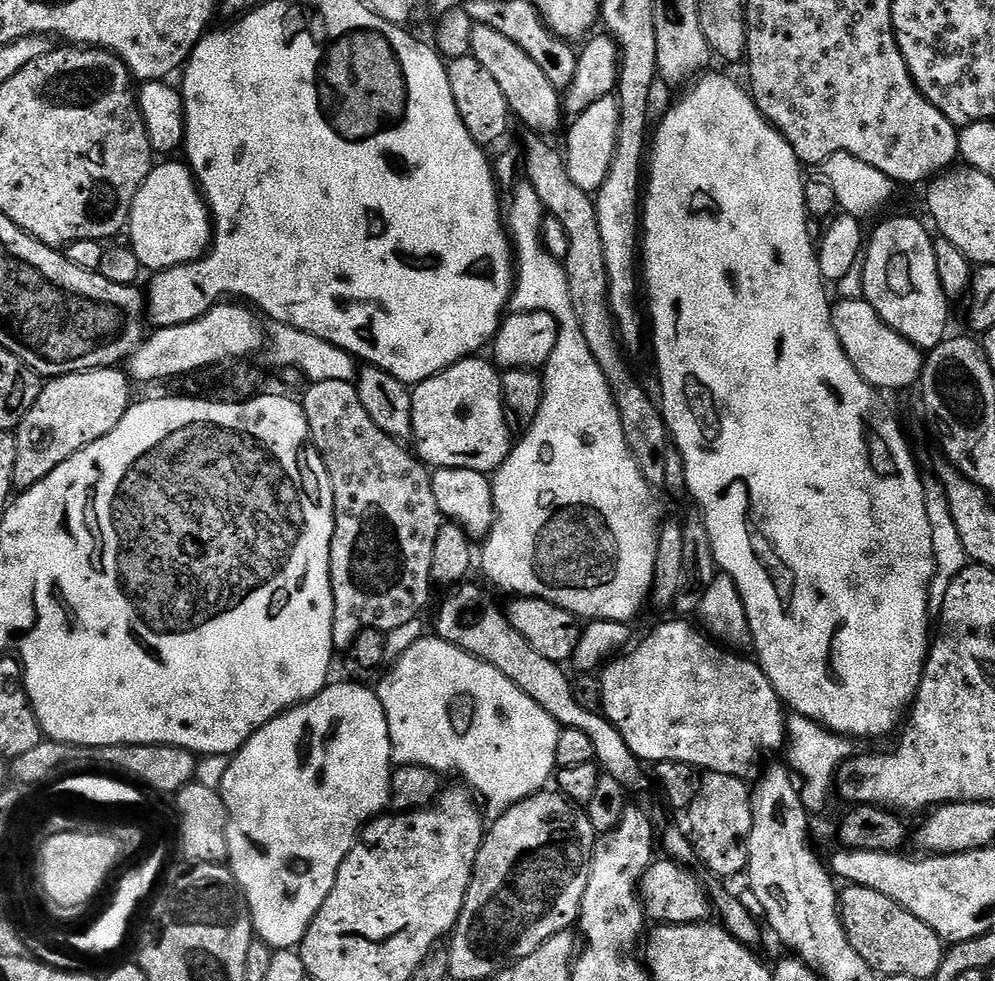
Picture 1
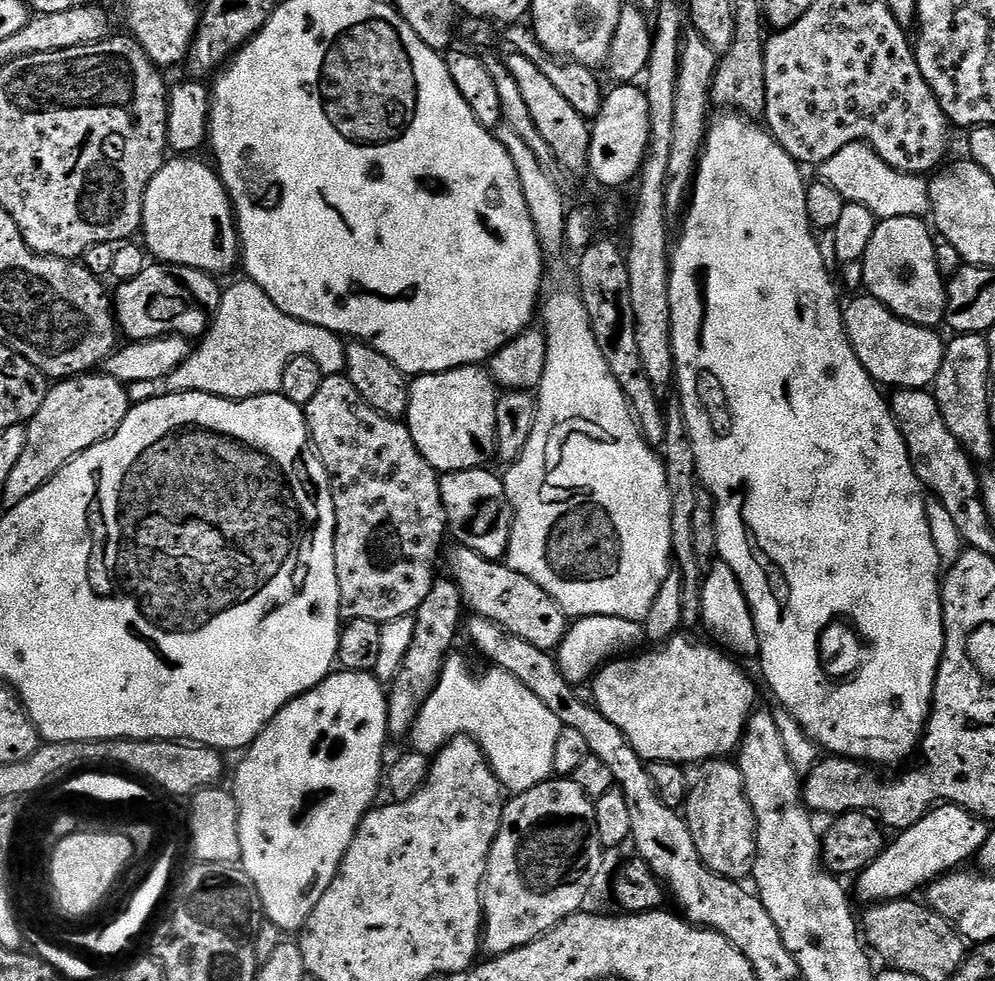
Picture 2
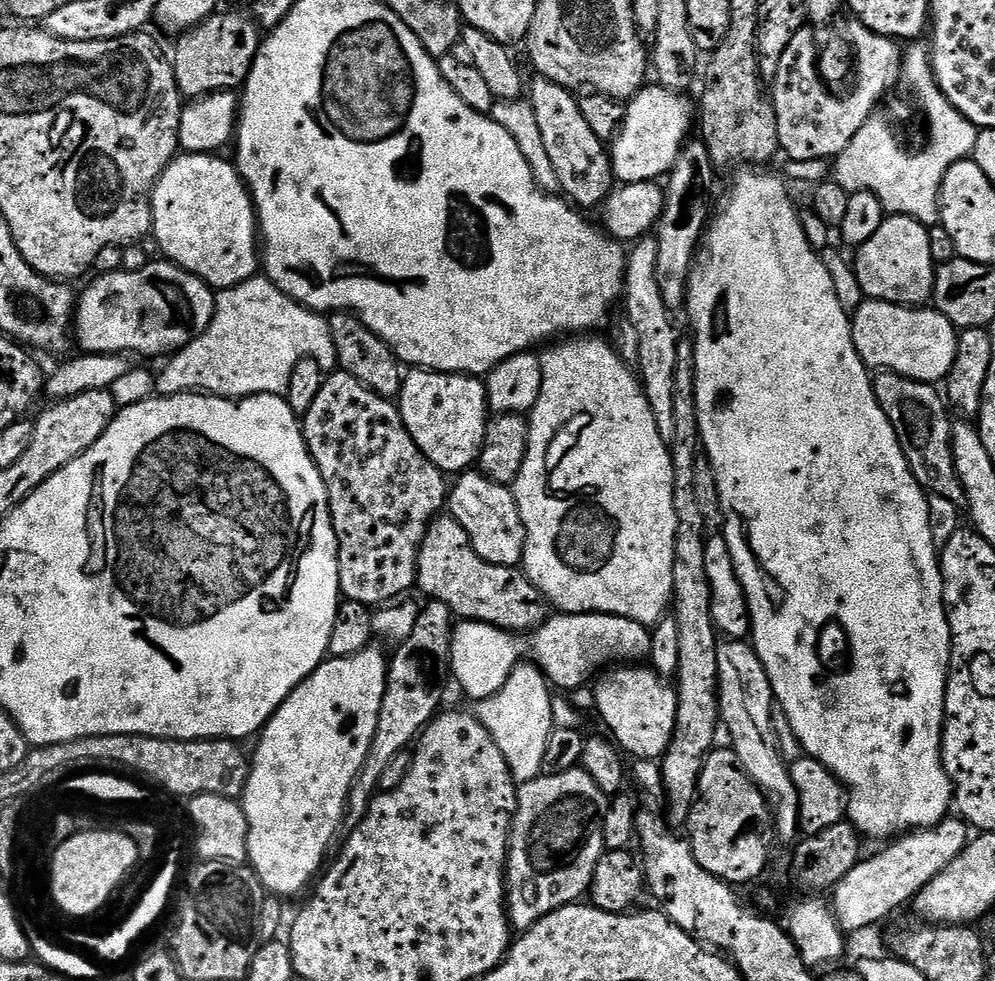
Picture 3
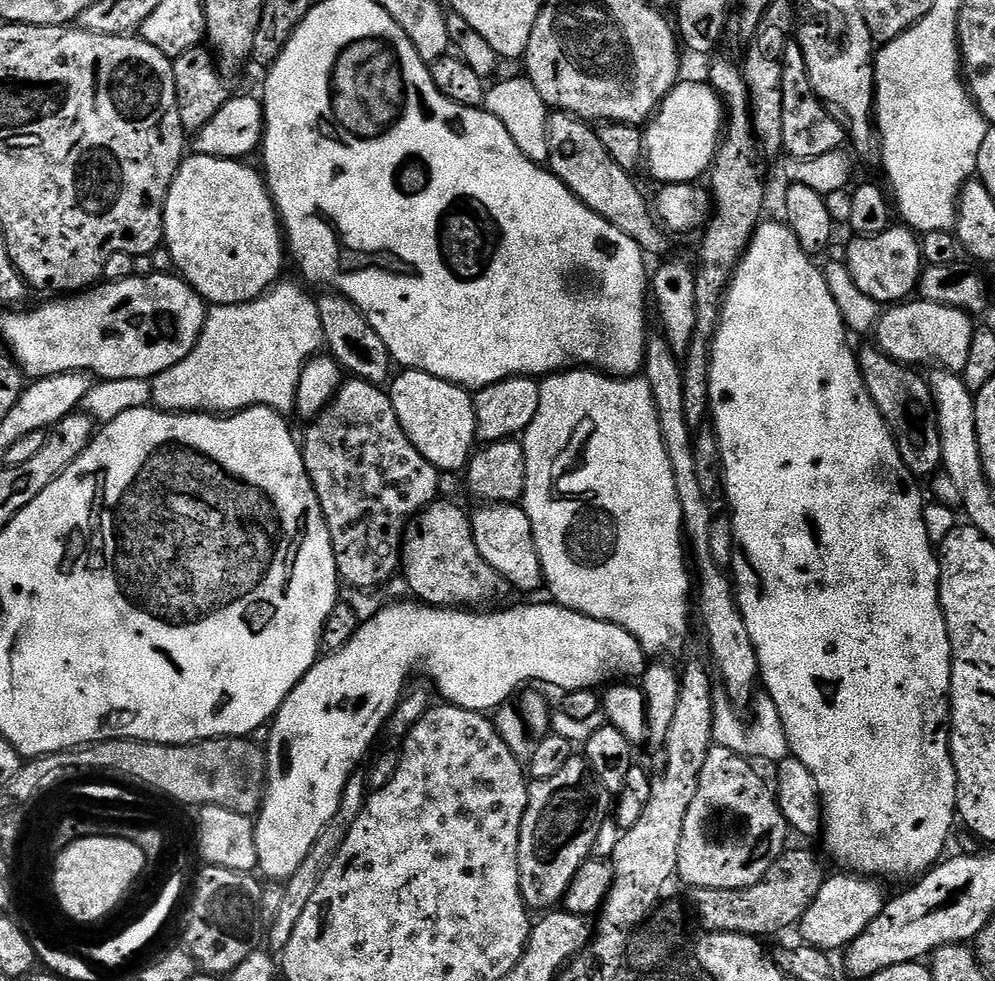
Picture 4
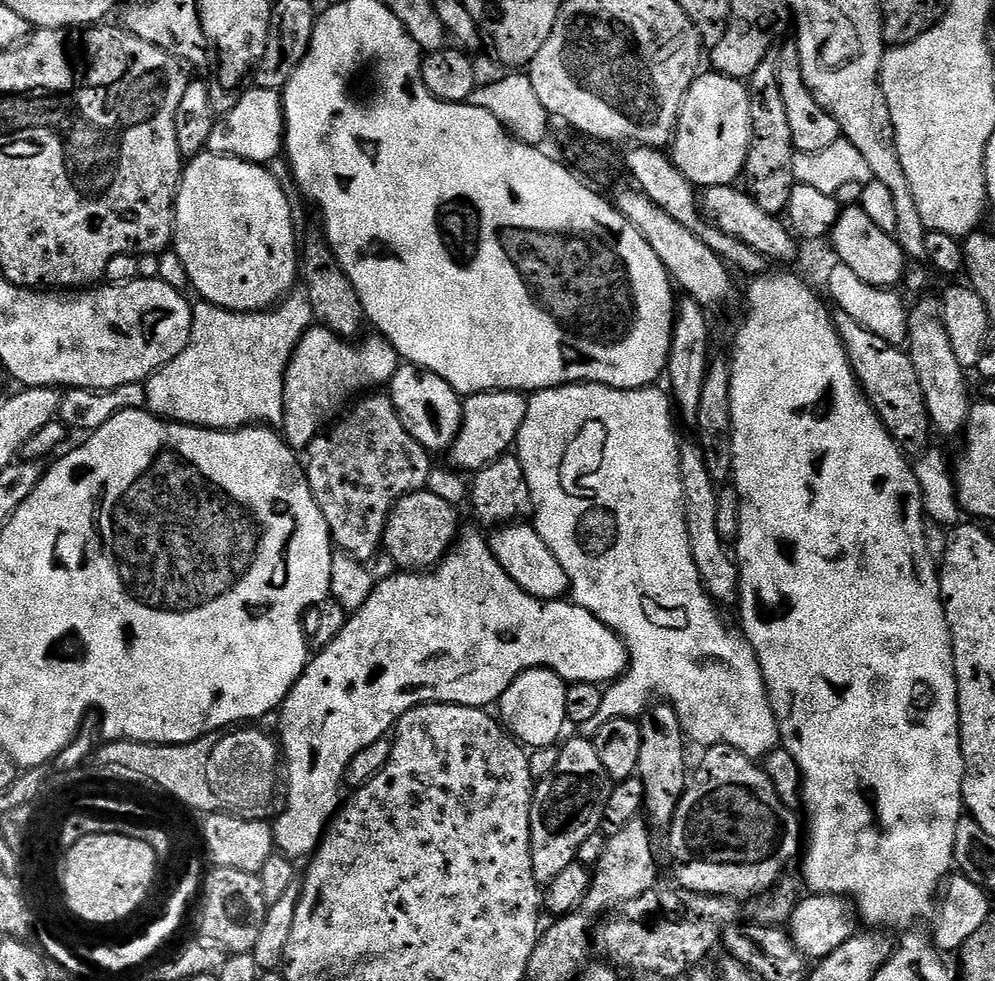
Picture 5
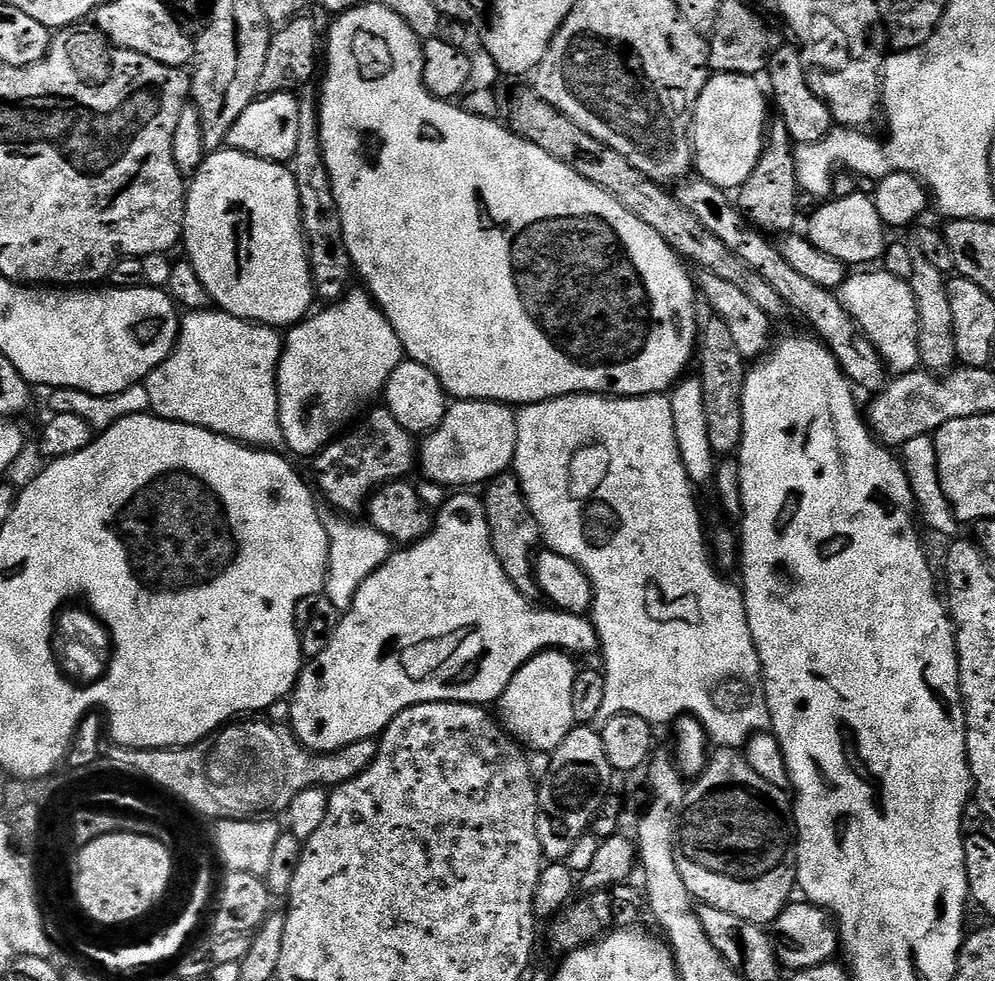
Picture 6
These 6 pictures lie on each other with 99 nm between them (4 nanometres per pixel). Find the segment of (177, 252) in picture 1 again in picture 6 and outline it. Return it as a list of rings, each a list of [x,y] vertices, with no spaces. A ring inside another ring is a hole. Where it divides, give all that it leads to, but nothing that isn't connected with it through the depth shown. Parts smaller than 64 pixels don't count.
[[[229,147],[207,153],[204,165],[191,177],[186,188],[182,248],[188,251],[186,260],[192,264],[217,309],[277,330],[299,324],[313,311],[312,271],[300,225],[298,186],[283,164],[235,152]]]

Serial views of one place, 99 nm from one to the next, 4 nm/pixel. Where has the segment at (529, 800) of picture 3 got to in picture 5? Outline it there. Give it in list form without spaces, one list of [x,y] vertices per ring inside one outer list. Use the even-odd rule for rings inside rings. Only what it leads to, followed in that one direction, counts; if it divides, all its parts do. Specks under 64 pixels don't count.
[[[591,739],[563,741],[558,766],[545,780],[535,785],[530,810],[530,846],[532,869],[537,881],[546,886],[566,866],[577,863],[578,846],[600,831],[602,810],[610,798],[614,782],[598,758]],[[565,743],[565,744],[564,744]]]

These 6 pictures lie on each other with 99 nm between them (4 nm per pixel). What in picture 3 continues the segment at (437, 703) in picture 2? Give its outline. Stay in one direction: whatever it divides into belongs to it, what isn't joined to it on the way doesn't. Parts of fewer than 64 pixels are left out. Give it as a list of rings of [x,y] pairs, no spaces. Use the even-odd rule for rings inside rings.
[[[514,674],[490,698],[475,705],[477,720],[490,730],[490,738],[502,750],[506,762],[512,771],[512,777],[518,782],[535,780],[542,770],[542,754],[546,754],[546,742],[554,727],[552,721],[552,692],[549,681],[543,675],[520,676]]]

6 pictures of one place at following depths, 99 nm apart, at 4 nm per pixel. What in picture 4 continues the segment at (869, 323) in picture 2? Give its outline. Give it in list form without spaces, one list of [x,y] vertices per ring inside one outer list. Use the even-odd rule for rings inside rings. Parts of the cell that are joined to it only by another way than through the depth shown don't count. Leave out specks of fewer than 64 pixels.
[[[912,298],[907,302],[897,302],[885,307],[881,311],[880,319],[876,321],[874,329],[874,337],[876,336],[874,344],[881,352],[894,358],[900,364],[909,366],[932,364],[928,366],[939,366],[948,369],[949,372],[960,374],[966,366],[966,358],[970,356],[970,342],[974,342],[974,334],[977,330],[977,325],[972,324],[972,320],[973,317],[963,308],[951,308],[942,306],[938,302]]]

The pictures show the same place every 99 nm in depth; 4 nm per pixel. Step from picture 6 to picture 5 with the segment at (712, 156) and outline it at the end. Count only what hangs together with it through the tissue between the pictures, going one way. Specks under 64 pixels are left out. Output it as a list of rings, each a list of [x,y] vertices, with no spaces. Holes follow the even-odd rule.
[[[711,70],[705,72],[705,76],[704,73],[697,75],[696,81],[690,86],[690,90],[682,102],[682,106],[680,107],[680,117],[676,123],[676,134],[673,136],[670,145],[672,165],[674,165],[674,167],[676,167],[691,184],[695,184],[697,189],[700,190],[713,188],[714,186],[726,186],[727,184],[735,185],[737,183],[736,179],[741,179],[744,170],[744,163],[748,157],[748,151],[750,150],[750,104],[747,87],[745,87],[741,81],[731,80],[729,76],[722,76],[719,72]]]

